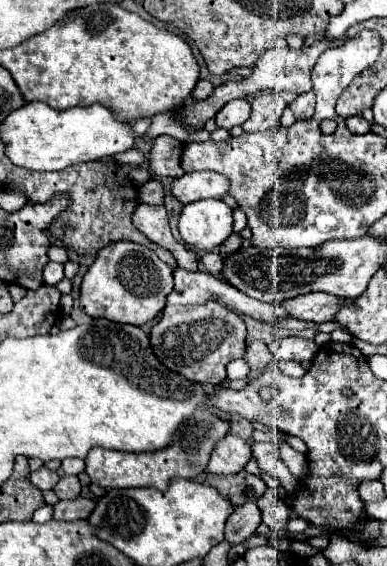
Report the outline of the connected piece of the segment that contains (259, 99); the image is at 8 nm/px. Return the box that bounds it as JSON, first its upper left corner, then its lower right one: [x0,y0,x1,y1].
[241,93,287,131]

